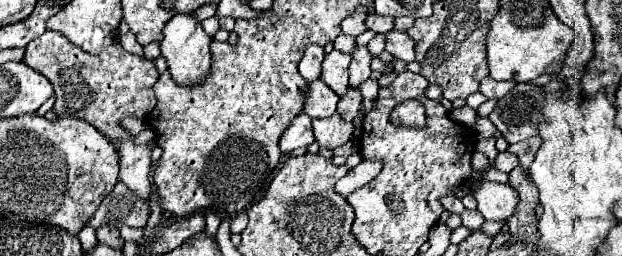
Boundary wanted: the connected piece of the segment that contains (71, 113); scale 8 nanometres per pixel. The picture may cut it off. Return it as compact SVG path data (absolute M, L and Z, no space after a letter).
M46 30L40 38L32 40L26 46L22 62L50 80L56 96L54 112L60 118L86 120L112 142L130 140L130 132L120 124L124 118L144 118L154 110L156 96L152 92L152 86L158 80L154 62L128 54L118 42L106 46L104 52L94 58L78 46L72 46L62 34Z

